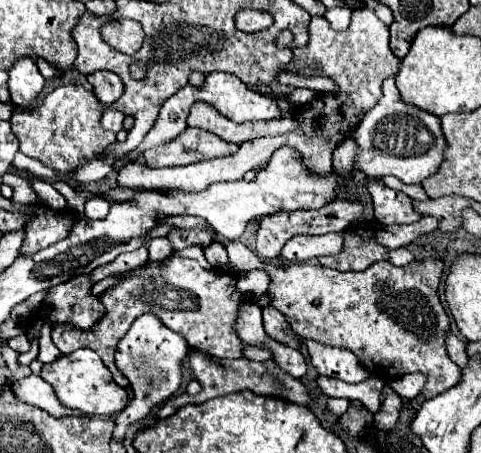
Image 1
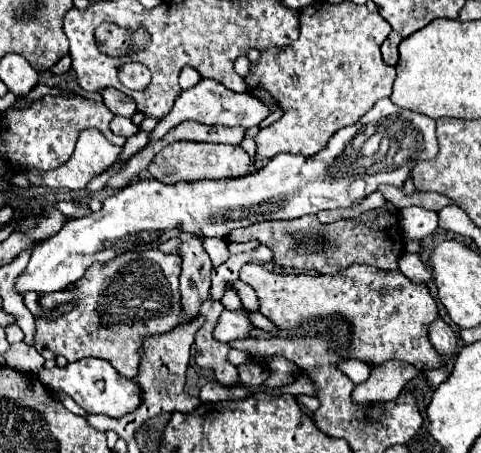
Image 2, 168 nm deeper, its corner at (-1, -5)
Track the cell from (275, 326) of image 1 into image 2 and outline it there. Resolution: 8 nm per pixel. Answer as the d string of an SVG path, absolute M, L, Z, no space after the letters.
M239 279L233 281L233 283L227 283L227 285L237 291L243 307L247 307L249 311L257 311L257 309L259 309L259 303L255 301L255 291L253 291L251 287L247 287L247 285L245 285L243 281L239 281Z

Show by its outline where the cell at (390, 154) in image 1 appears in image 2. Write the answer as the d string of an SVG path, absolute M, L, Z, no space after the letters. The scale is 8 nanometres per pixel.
M381 99L365 117L337 131L329 143L311 157L279 153L255 175L231 181L165 185L157 179L147 179L131 183L105 199L99 213L67 221L59 233L37 243L27 269L17 279L17 291L63 291L67 285L81 279L91 263L105 263L123 251L157 249L167 239L179 237L179 231L223 239L227 231L251 223L295 219L321 209L351 207L361 203L383 183L403 187L405 179L411 175L411 167L415 167L419 159L435 157L437 149L435 121L431 117L403 111L389 99Z

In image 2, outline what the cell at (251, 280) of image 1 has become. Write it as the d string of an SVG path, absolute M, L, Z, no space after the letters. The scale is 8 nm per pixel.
M227 289L227 291L225 291L225 295L223 295L221 303L223 303L223 307L225 307L225 309L229 309L229 311L239 311L239 309L243 309L243 305L239 303L239 297L237 297L237 295L235 295L235 291L231 291L231 289Z

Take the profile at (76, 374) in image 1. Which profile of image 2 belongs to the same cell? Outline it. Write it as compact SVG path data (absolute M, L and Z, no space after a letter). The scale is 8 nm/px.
M81 359L81 361L69 363L65 367L41 369L37 373L37 377L47 389L65 391L87 413L103 413L113 419L119 419L127 413L133 413L141 403L141 389L137 385L137 381L133 381L125 375L119 375L117 369L105 359Z

